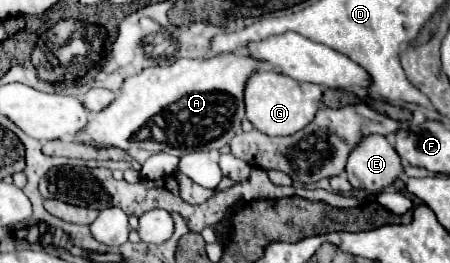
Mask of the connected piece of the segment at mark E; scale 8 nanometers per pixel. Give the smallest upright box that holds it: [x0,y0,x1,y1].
[346,135,404,193]

